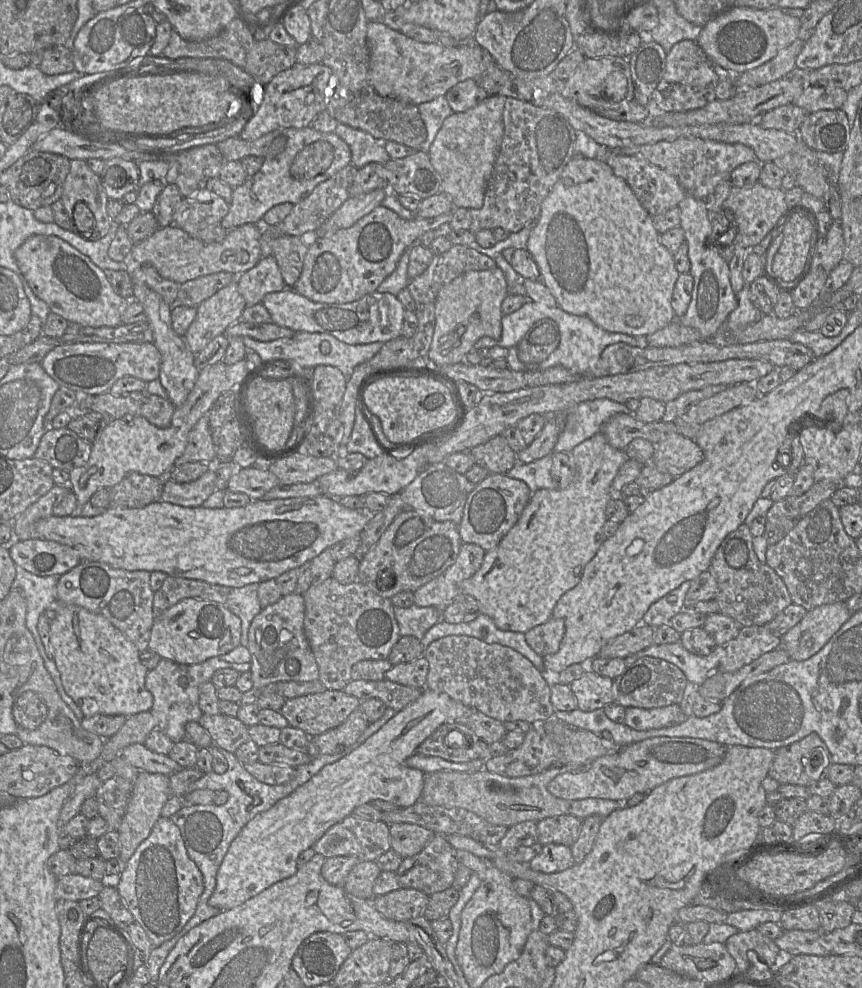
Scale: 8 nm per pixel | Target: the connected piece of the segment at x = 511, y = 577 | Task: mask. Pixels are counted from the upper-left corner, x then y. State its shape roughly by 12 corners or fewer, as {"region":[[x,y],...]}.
{"region":[[599,432],[459,584],[501,630],[552,618],[628,459]]}

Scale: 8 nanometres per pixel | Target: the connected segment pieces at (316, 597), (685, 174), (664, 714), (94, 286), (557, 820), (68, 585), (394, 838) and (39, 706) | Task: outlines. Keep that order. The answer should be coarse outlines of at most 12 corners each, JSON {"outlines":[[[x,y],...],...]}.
{"outlines":[[[333,576],[304,593],[319,680],[342,690],[400,638],[391,599]],[[702,138],[606,148],[644,157],[702,200],[736,167],[757,160],[744,144]],[[679,704],[626,707],[635,730],[670,727],[686,719]],[[54,235],[14,258],[50,311],[116,327],[130,301],[101,268]],[[572,814],[544,818],[537,825],[542,846],[571,848],[582,821]],[[82,561],[58,602],[103,615],[149,649],[150,572]],[[410,823],[389,825],[391,848],[403,859],[436,835]],[[32,691],[12,708],[17,725],[37,729],[45,721],[46,704]]]}

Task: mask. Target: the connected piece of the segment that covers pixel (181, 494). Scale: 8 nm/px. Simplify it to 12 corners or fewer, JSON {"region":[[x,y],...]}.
{"region":[[215,465],[197,480],[169,478],[161,500],[202,506],[216,490]]}

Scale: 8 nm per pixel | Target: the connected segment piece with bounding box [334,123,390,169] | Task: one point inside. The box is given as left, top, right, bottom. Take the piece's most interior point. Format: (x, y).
(365, 148)

